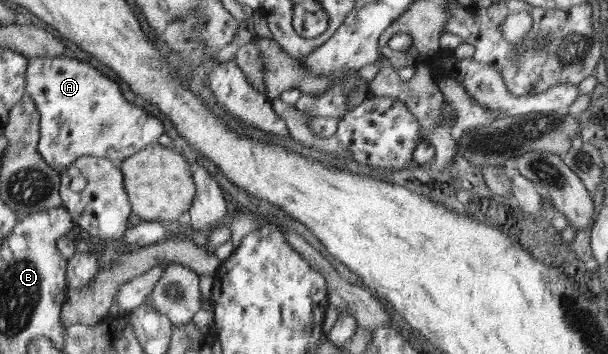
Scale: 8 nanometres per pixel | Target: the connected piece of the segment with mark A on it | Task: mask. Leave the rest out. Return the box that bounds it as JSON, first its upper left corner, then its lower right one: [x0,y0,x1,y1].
[30,55,164,174]

